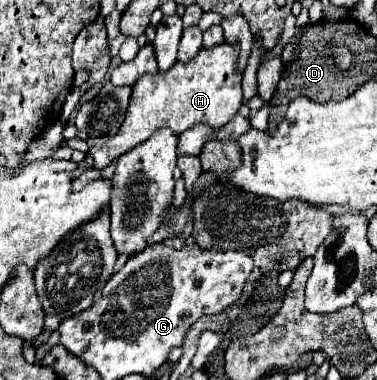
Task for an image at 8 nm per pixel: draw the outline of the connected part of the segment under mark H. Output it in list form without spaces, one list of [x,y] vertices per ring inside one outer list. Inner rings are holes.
[[[221,43],[219,47],[201,49],[191,61],[175,63],[169,71],[157,71],[155,75],[141,75],[133,85],[129,109],[119,133],[101,147],[91,147],[93,167],[103,169],[119,155],[127,153],[135,145],[147,141],[155,129],[169,127],[177,135],[195,123],[207,123],[215,129],[223,127],[241,107],[243,75],[237,71],[237,43]]]

